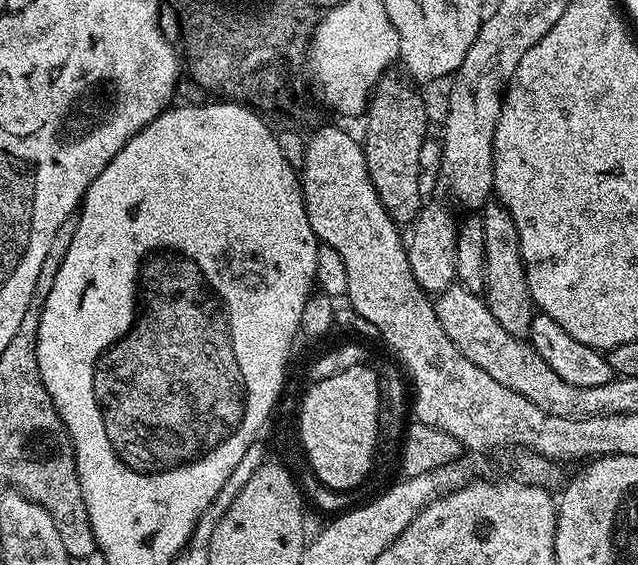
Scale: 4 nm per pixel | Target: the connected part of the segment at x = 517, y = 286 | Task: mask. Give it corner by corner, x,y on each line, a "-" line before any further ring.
489,201
482,208
486,229
486,302
498,325
514,337
524,339
530,333
530,321
534,304
530,297
530,285
526,281
526,269
520,252
518,229
505,207

